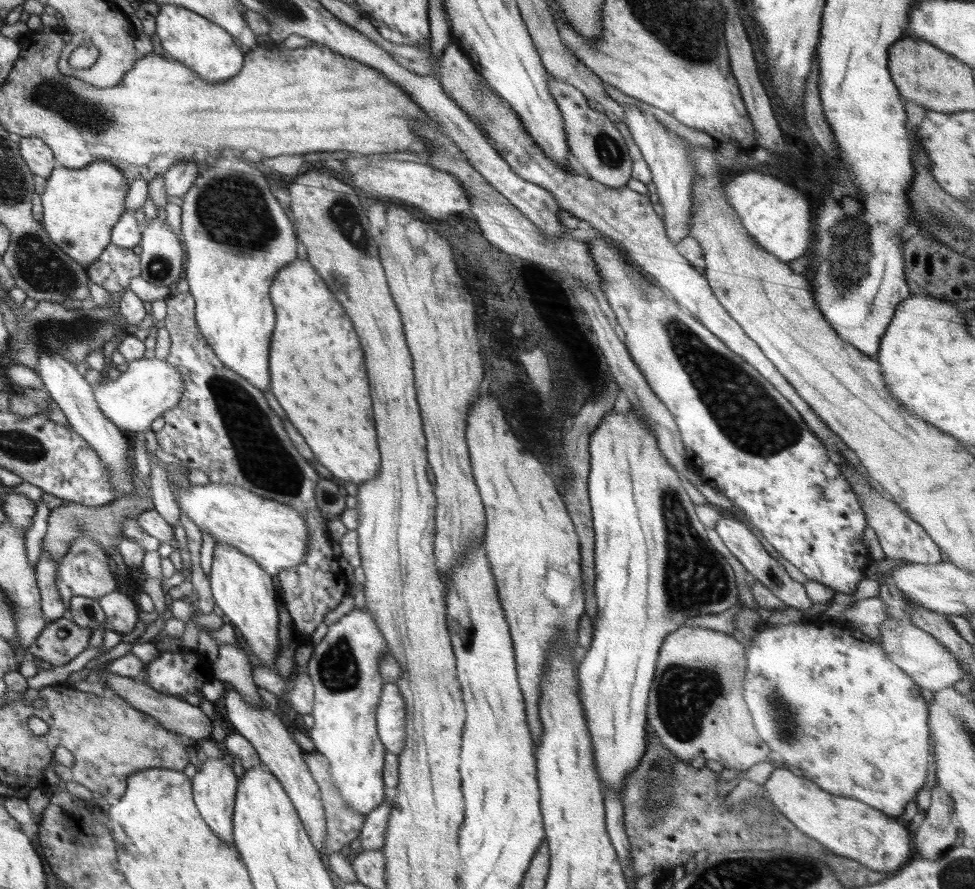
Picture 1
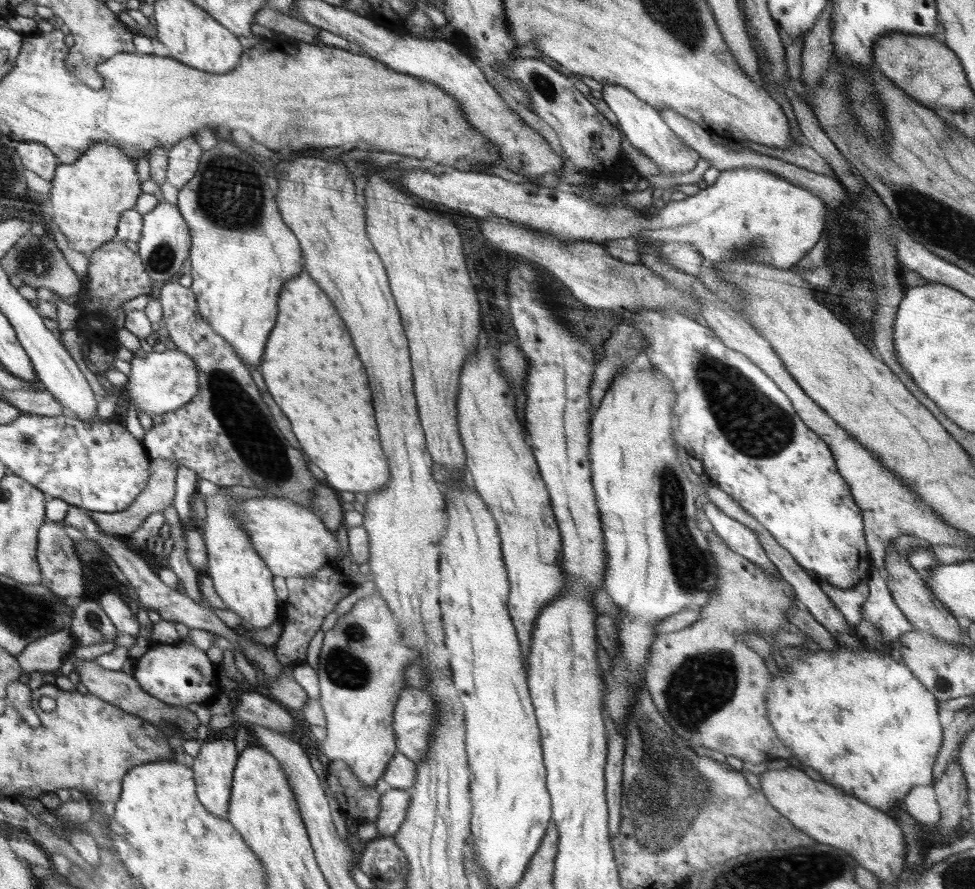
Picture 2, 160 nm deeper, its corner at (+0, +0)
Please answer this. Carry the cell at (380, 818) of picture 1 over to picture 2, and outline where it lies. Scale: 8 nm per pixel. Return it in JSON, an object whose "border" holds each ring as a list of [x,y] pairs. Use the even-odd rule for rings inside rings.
{"border":[[[382,789],[380,796],[380,815],[375,822],[378,837],[392,837],[406,819],[410,805],[410,791],[405,789]]]}

